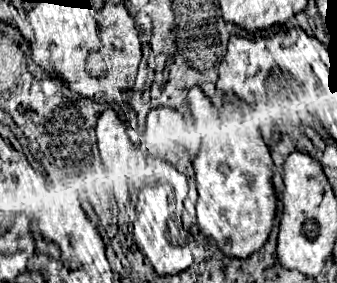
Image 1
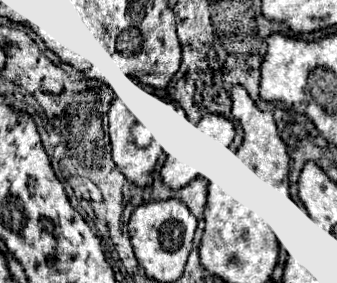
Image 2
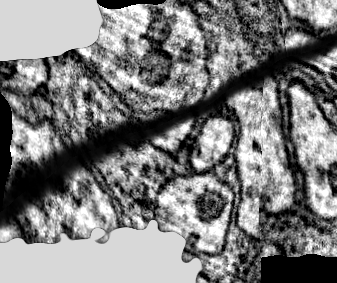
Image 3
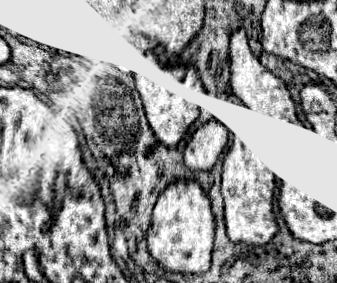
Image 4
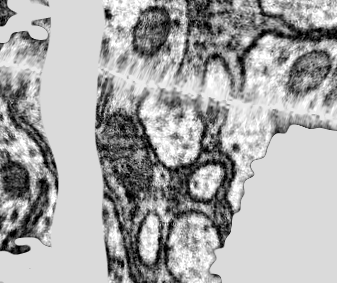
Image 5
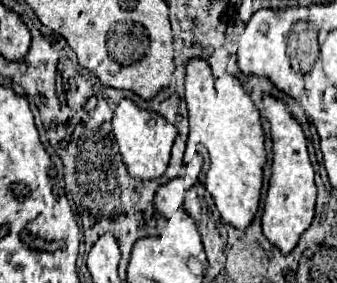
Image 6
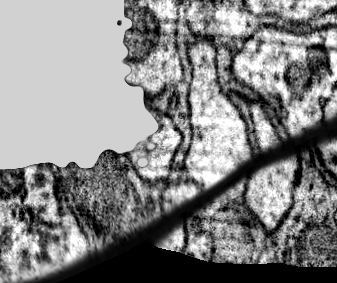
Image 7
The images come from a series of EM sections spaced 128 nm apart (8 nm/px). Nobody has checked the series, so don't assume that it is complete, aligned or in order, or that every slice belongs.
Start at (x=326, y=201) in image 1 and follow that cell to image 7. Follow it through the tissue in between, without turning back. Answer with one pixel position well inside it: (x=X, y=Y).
(x=273, y=171)

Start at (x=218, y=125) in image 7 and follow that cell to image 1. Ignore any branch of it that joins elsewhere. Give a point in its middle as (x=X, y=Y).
(x=231, y=173)

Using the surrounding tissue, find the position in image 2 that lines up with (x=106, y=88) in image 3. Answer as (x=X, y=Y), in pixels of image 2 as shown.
(x=71, y=65)

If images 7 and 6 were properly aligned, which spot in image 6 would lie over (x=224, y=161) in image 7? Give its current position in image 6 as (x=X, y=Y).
(x=228, y=139)

